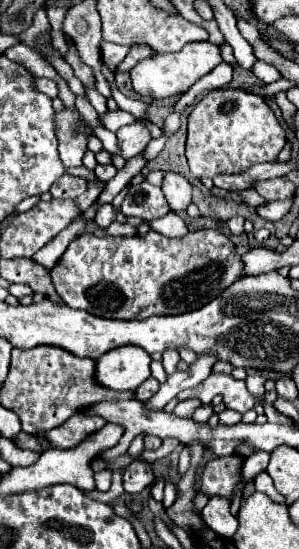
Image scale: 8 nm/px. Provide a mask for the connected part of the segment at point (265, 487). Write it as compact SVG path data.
M255 478L255 480L253 480L253 484L255 484L255 490L257 490L257 492L267 494L275 504L283 504L283 496L275 490L275 486L273 486L271 478Z

